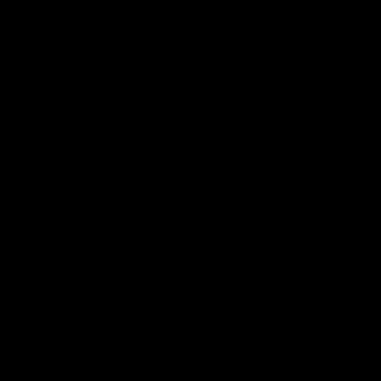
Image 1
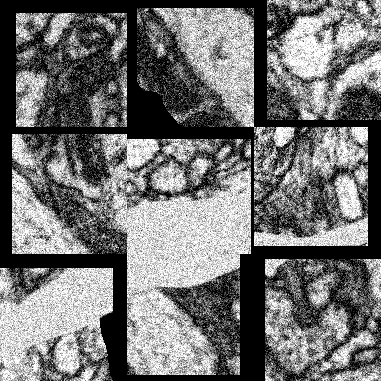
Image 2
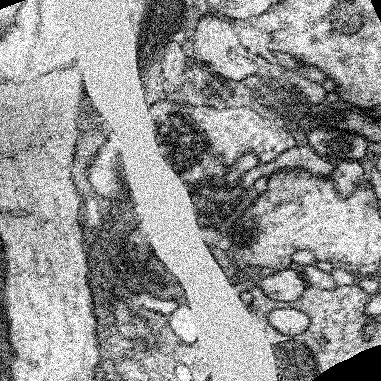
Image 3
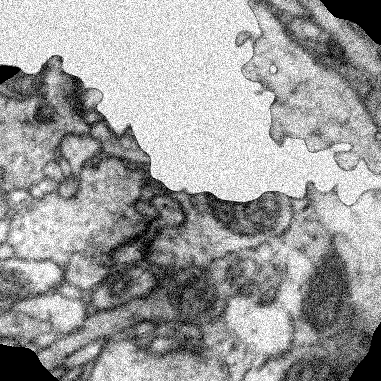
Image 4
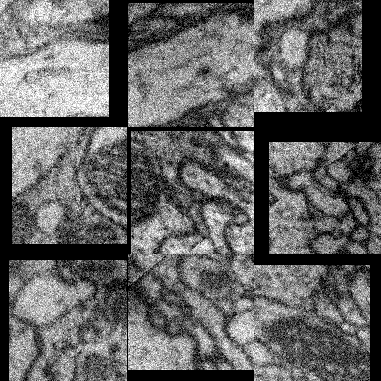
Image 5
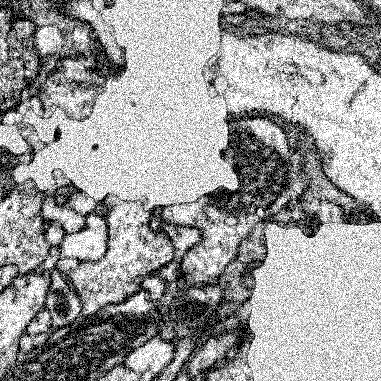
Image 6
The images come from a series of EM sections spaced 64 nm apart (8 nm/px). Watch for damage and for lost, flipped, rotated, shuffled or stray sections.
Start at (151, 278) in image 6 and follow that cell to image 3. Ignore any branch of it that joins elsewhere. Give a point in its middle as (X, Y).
(349, 175)

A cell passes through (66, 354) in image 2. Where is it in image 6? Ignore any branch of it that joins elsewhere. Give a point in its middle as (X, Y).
(154, 355)

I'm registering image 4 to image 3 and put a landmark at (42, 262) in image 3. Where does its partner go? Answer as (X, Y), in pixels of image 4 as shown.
(260, 59)

